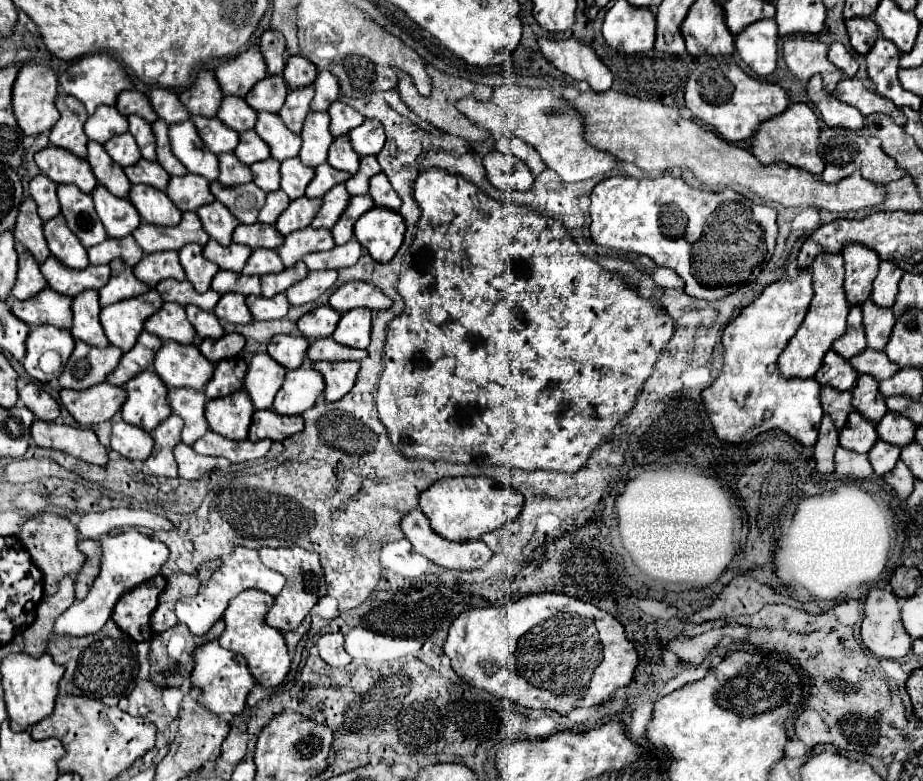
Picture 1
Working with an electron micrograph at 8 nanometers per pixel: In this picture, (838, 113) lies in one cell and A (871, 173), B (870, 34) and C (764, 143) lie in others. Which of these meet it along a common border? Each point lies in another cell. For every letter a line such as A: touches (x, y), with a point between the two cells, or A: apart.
A: touches (843, 128)
B: apart
C: touches (817, 113)

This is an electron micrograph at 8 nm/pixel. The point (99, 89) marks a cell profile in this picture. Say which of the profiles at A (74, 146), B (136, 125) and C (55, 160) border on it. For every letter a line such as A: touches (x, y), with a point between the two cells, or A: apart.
A: touches (78, 100)
B: apart
C: apart

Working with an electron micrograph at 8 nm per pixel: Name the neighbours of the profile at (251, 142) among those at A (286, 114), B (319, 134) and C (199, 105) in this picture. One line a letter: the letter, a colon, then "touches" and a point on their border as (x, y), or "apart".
A: apart
B: apart
C: apart

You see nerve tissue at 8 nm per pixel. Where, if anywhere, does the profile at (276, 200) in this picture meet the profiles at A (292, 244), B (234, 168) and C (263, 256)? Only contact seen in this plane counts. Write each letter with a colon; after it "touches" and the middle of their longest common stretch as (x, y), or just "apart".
A: apart
B: apart
C: apart

